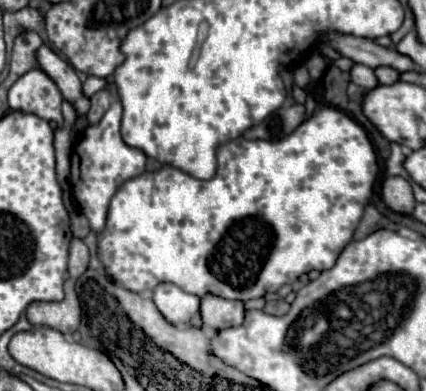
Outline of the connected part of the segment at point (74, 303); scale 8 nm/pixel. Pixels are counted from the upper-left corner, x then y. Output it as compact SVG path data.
M68 279L64 283L66 297L58 303L32 303L26 309L26 317L32 325L44 325L58 329L60 333L74 333L80 325L80 301L74 291L74 281Z

